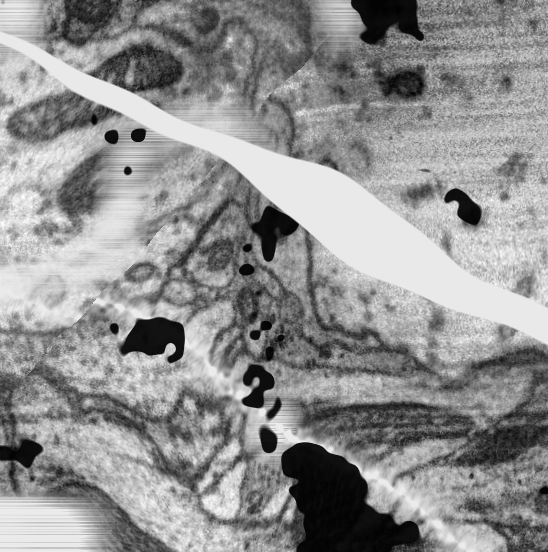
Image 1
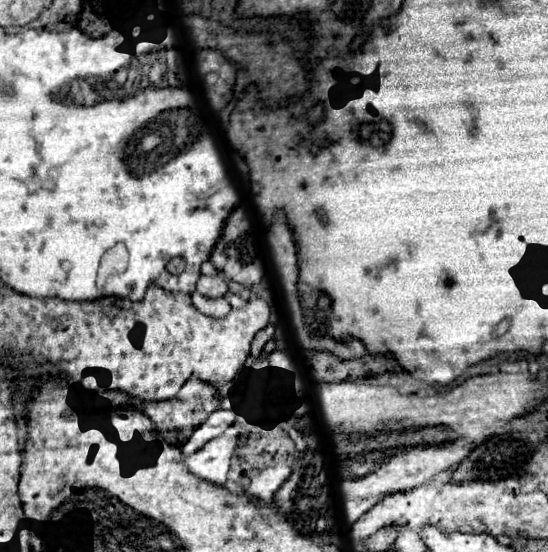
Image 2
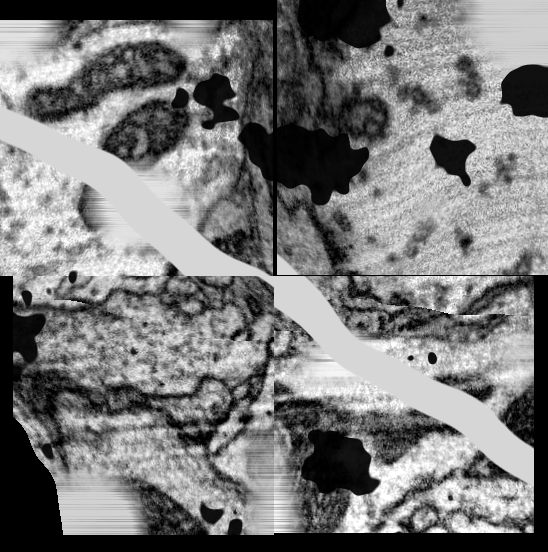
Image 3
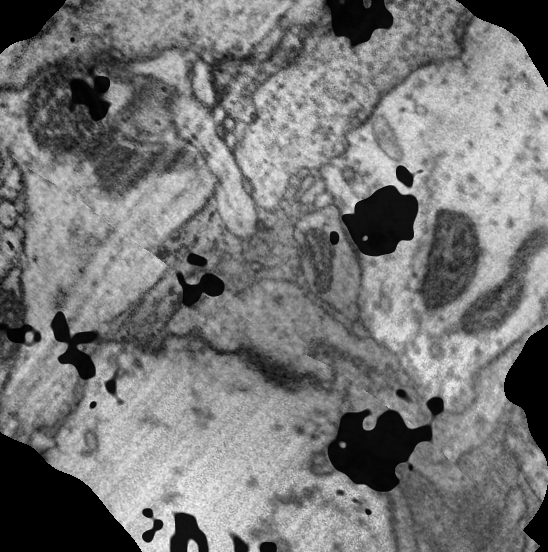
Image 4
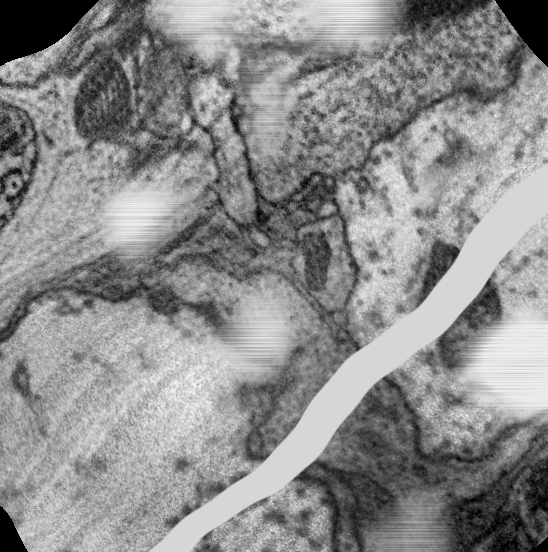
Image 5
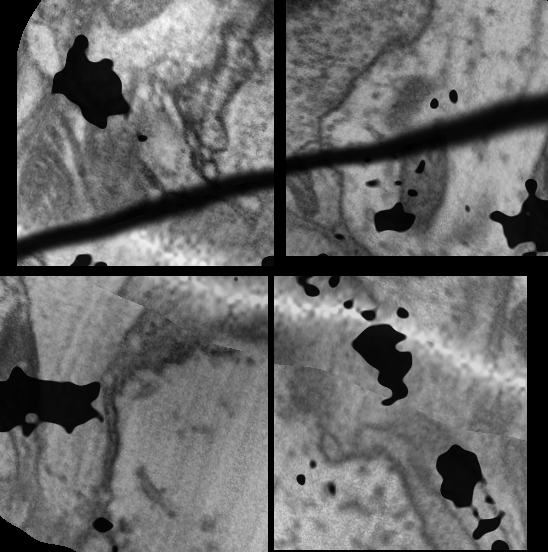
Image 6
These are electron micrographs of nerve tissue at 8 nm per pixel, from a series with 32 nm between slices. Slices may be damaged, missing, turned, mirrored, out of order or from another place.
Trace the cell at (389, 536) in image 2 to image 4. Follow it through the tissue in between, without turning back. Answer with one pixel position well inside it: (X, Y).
(6, 214)

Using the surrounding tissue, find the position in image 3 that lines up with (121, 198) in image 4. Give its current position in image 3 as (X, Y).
(338, 410)

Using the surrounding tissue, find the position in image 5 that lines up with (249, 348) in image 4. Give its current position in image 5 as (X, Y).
(219, 301)

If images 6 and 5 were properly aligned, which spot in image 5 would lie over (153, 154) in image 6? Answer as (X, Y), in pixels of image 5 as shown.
(197, 87)

